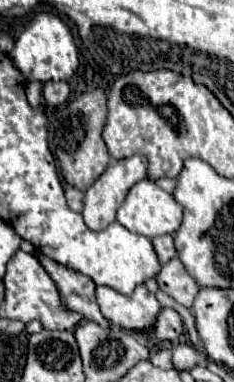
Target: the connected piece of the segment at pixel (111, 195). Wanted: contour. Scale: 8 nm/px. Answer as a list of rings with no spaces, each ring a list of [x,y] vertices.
[[[132,156],[132,158],[124,158],[124,160],[112,160],[108,164],[108,168],[104,170],[104,174],[86,190],[84,210],[82,210],[82,218],[84,218],[86,226],[92,232],[108,228],[108,224],[112,224],[116,220],[116,210],[124,202],[128,190],[136,182],[140,182],[142,178],[146,178],[146,160],[144,160],[144,156]]]

